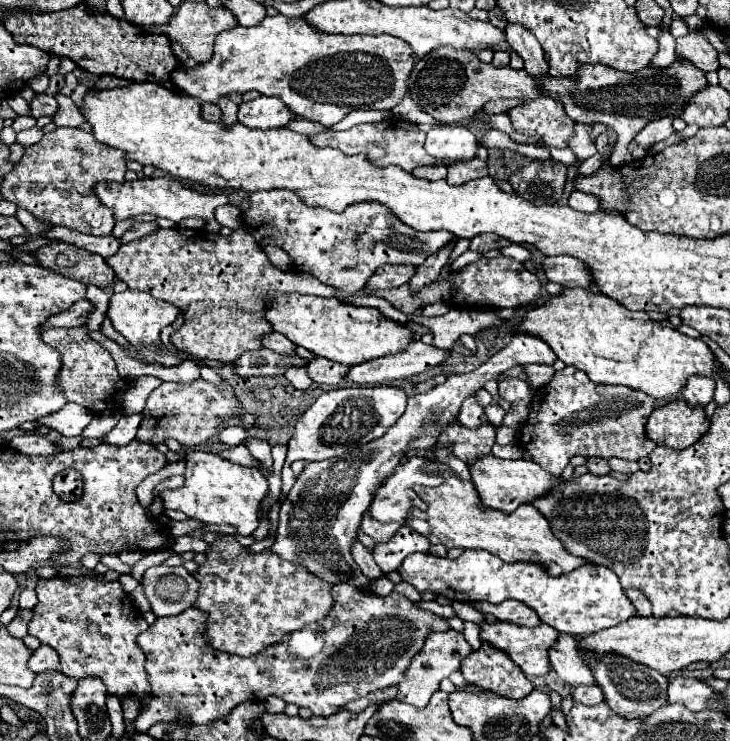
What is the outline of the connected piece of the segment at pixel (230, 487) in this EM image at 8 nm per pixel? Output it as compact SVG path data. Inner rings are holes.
M194 451L188 455L184 485L178 489L165 490L160 494L166 509L178 509L188 517L204 523L234 525L240 535L252 535L258 527L260 501L268 493L268 481L258 469L230 463L208 451Z

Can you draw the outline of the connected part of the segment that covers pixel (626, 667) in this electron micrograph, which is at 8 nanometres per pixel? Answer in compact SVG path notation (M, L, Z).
M608 655L608 657L600 659L600 663L592 661L592 673L594 673L596 683L602 687L608 705L626 719L646 717L668 703L668 699L666 699L668 677L664 677L662 673L654 673L652 669L646 669L644 665L636 665L634 661L628 661L626 657Z

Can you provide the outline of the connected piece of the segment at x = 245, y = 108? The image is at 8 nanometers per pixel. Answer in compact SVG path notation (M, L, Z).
M260 95L252 101L242 101L238 105L238 121L252 129L274 129L284 127L292 121L292 113L278 97Z

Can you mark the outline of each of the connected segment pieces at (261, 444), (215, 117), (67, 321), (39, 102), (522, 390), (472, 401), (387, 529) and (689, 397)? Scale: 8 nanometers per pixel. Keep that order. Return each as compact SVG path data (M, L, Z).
M248 439L248 451L252 453L252 457L260 459L262 465L272 467L272 453L270 453L270 445L266 441L260 439Z
M204 103L202 109L200 109L200 113L202 113L202 117L206 121L220 121L220 117L222 117L220 107L218 105L212 105L212 103Z
M82 299L76 305L72 305L70 309L66 309L64 313L58 313L58 315L48 317L48 321L44 325L40 325L40 331L52 329L52 327L80 327L80 325L84 325L90 309L92 309L90 301Z
M36 95L28 105L30 105L30 117L34 117L34 119L38 119L42 115L52 117L58 109L56 99L52 95Z
M504 379L498 383L498 391L510 403L528 397L528 383L522 379Z
M470 395L470 397L464 399L464 405L462 405L460 415L458 415L458 421L460 421L460 425L472 427L472 429L476 429L476 427L480 427L484 423L490 423L486 413L484 413L484 407L476 401L476 395Z
M368 511L364 515L364 519L362 519L364 533L368 533L374 541L388 541L398 531L398 527L400 527L400 523L380 523L380 521L372 519Z
M690 377L688 385L682 389L682 397L688 405L708 405L714 397L714 381L710 377Z

